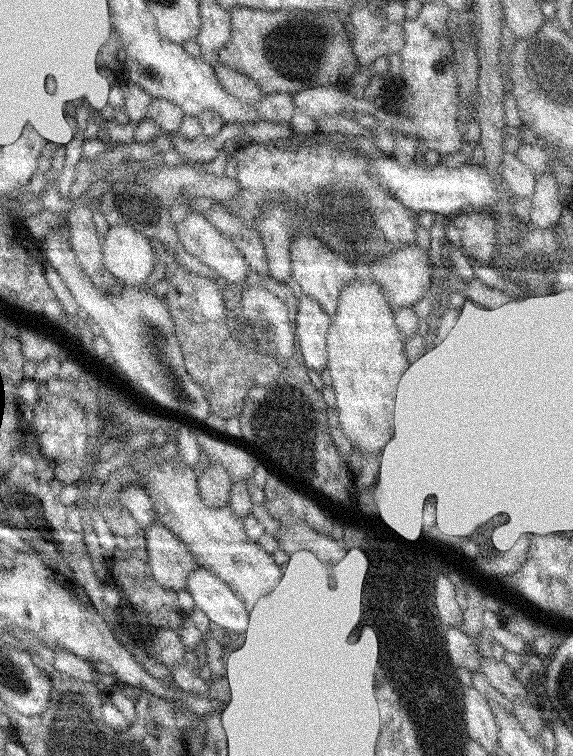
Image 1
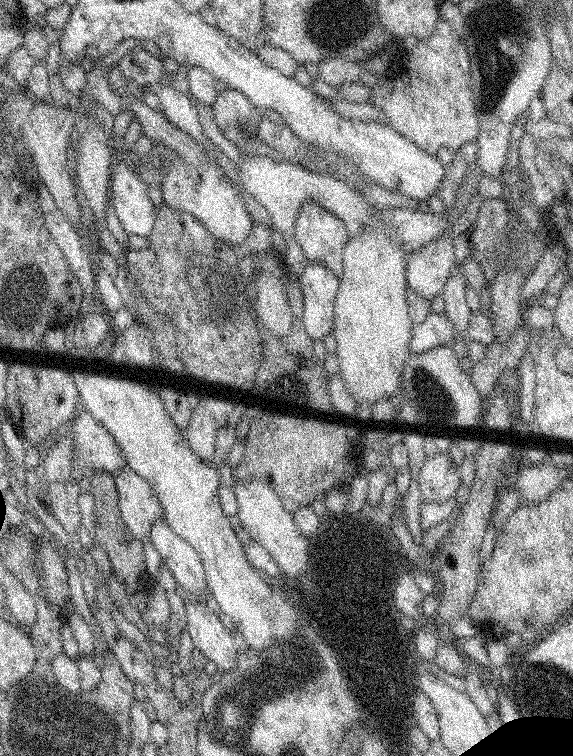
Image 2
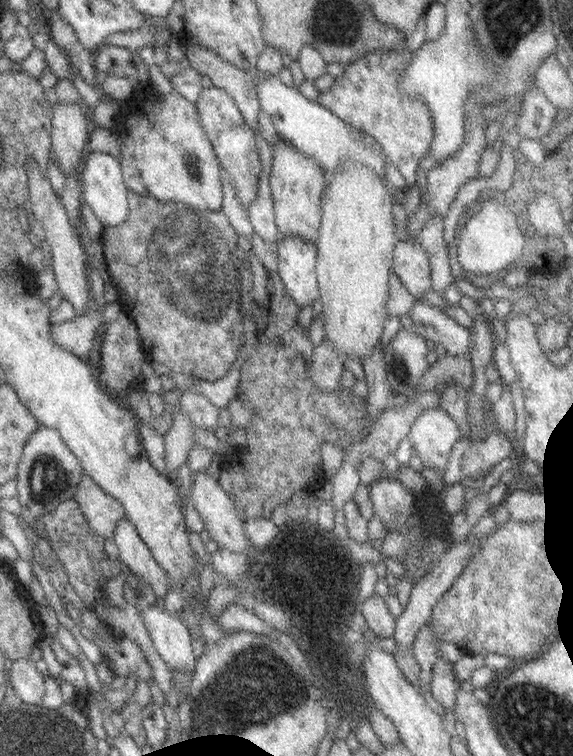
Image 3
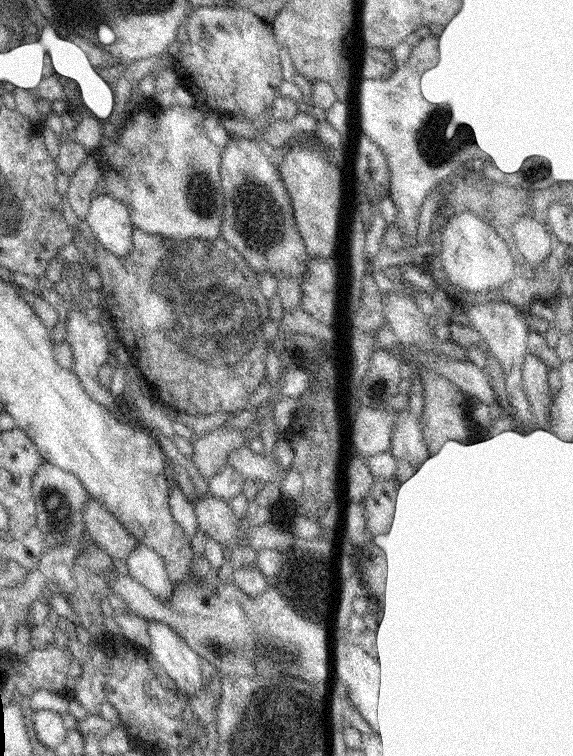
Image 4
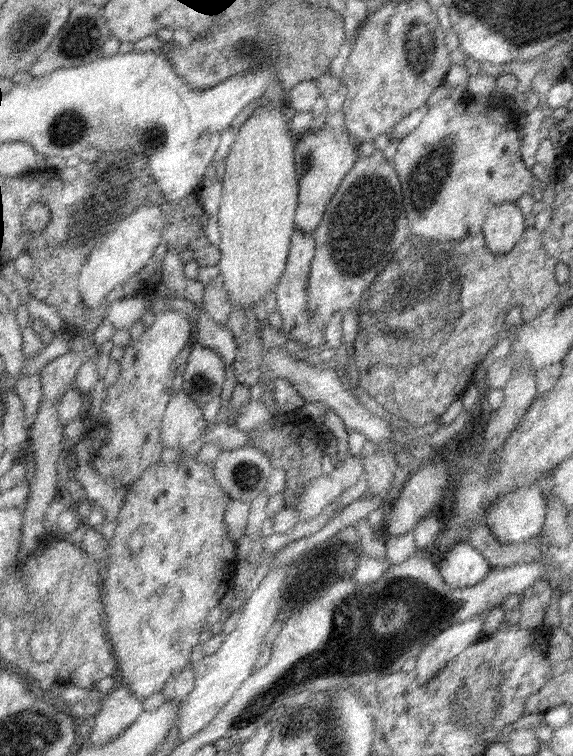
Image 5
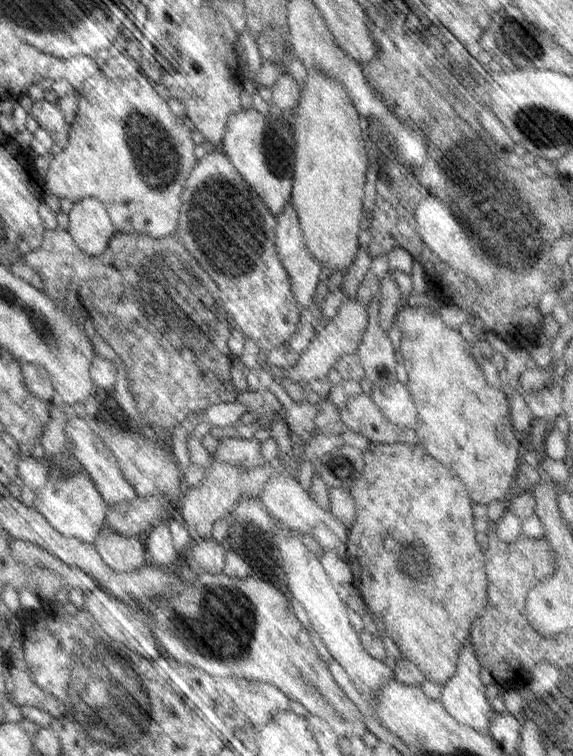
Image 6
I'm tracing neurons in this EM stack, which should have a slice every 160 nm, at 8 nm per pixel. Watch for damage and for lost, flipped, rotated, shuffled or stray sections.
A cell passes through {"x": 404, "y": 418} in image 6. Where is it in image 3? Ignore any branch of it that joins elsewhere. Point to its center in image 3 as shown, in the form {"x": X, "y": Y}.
{"x": 433, "y": 433}

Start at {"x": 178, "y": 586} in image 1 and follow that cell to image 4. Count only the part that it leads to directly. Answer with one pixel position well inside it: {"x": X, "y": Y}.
{"x": 105, "y": 532}

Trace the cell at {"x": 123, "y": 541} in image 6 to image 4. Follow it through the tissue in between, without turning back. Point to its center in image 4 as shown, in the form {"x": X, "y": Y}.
{"x": 144, "y": 567}

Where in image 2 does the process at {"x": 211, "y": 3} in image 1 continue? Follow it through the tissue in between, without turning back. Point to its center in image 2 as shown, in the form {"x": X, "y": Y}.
{"x": 236, "y": 4}

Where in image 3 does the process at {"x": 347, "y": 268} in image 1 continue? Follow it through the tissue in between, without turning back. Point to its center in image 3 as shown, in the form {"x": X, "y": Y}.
{"x": 295, "y": 183}

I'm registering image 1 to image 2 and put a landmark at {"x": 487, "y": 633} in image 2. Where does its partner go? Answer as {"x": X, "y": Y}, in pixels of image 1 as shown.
{"x": 523, "y": 627}

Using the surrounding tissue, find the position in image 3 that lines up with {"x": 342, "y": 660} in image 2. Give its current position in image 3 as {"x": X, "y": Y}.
{"x": 312, "y": 684}

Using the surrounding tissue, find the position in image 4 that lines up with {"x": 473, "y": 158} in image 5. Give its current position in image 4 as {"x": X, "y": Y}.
{"x": 142, "y": 150}

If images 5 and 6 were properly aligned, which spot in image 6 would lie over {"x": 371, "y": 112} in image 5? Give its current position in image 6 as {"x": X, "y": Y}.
{"x": 220, "y": 112}

